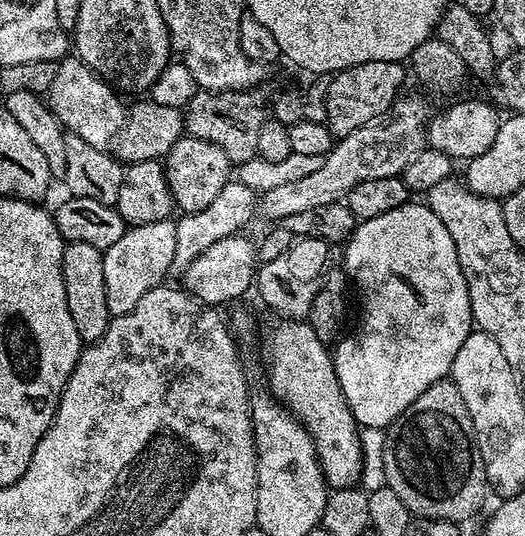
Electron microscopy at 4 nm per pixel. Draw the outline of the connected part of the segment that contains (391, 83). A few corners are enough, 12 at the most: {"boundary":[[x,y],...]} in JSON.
{"boundary":[[371,60],[328,79],[324,123],[340,140],[398,101],[407,70]]}

